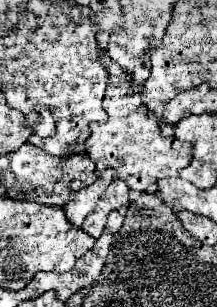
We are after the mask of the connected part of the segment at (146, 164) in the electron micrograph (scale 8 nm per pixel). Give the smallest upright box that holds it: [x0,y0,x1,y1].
[85,58,193,192]

